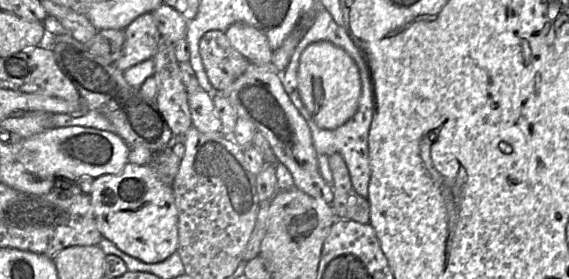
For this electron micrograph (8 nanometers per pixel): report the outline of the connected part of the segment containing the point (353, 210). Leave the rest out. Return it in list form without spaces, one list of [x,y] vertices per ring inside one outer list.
[[[334,153],[328,156],[328,162],[333,175],[334,196],[331,206],[337,219],[369,224],[370,206],[368,199],[354,190],[344,159],[340,154]]]

